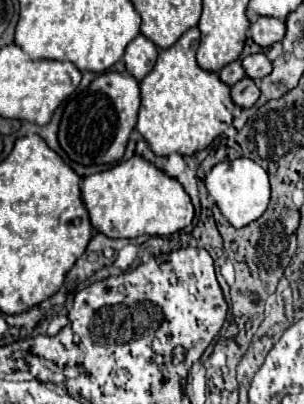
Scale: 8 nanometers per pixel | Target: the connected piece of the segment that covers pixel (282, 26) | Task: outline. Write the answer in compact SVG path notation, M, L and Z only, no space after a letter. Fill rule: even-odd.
M257 16L251 24L251 38L263 48L273 46L275 42L281 42L285 32L287 32L285 20L279 20L273 16Z

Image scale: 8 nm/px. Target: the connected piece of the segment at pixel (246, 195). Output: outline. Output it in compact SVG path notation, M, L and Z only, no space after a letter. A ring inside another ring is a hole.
M247 158L217 164L207 174L205 186L207 186L207 192L215 198L223 216L235 228L243 228L243 226L255 222L259 216L263 216L263 212L269 206L269 178L267 178L267 172L259 164L255 164L253 160L247 160Z

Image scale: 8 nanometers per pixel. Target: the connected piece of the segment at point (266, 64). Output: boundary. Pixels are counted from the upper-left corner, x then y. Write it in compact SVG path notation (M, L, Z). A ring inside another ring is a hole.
M263 52L251 54L251 56L243 58L241 64L243 64L243 68L245 68L245 74L247 74L249 78L253 78L253 80L261 80L261 78L265 78L265 76L273 70L271 60L269 60L267 54L263 54Z

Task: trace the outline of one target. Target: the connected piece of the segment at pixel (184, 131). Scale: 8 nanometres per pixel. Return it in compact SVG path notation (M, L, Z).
M195 26L187 30L177 44L161 50L155 68L139 84L141 108L137 130L159 156L169 156L173 152L191 156L207 148L233 124L237 106L231 98L231 86L227 86L217 72L207 72L197 64L199 36L201 32Z

